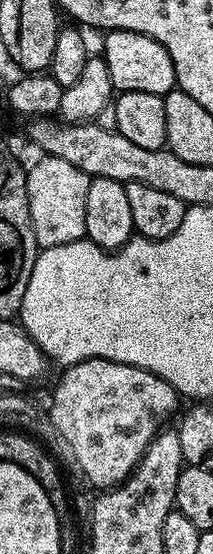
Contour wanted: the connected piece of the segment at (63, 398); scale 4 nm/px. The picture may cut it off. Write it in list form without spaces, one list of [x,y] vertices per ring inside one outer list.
[[[102,358],[83,360],[63,369],[60,381],[52,392],[50,415],[57,437],[66,439],[77,459],[79,470],[88,475],[96,490],[115,488],[138,466],[150,442],[165,427],[168,415],[176,408],[178,394],[162,378],[138,366],[126,366]]]

